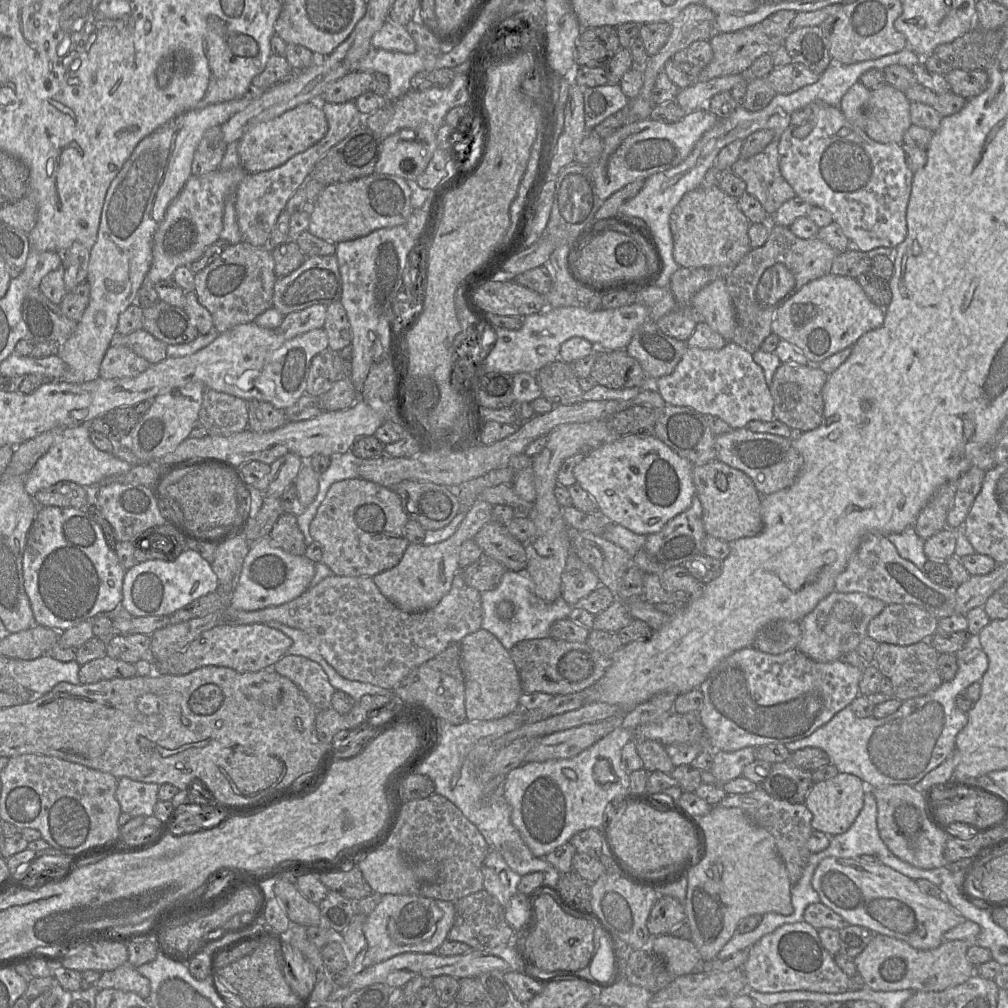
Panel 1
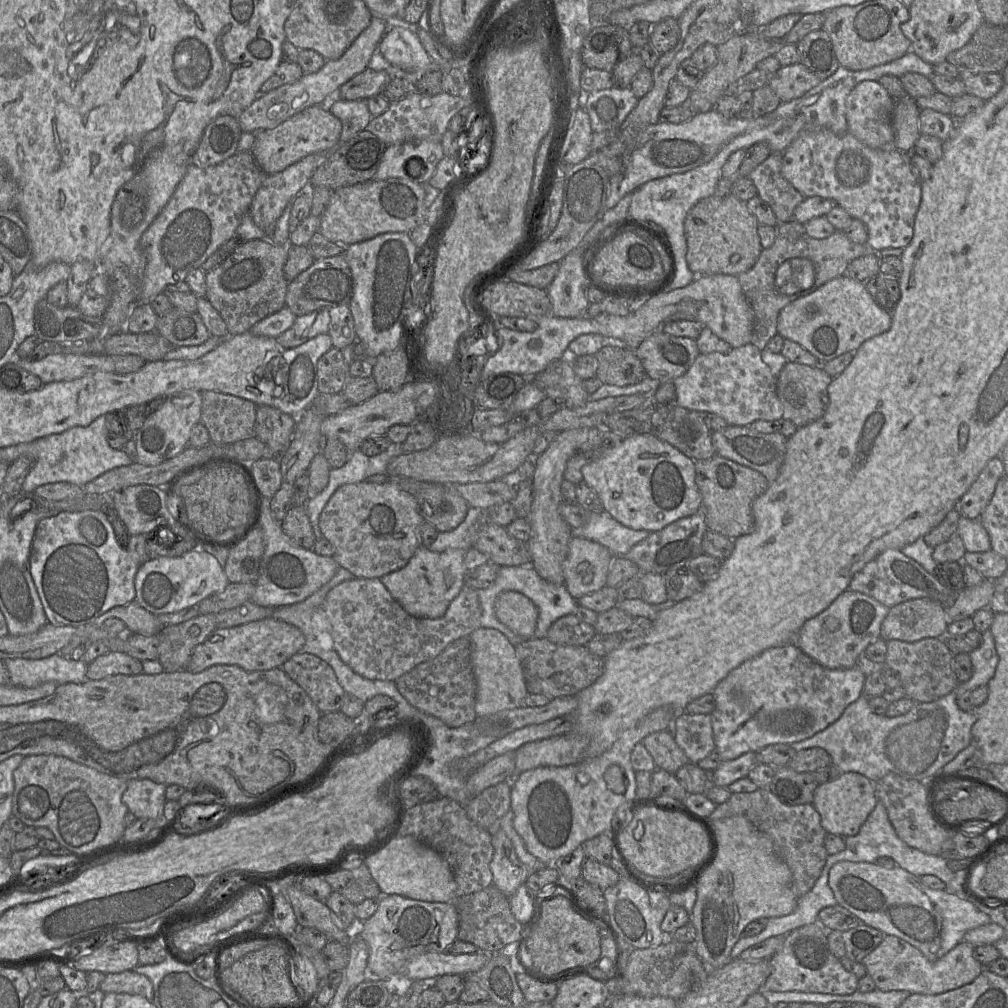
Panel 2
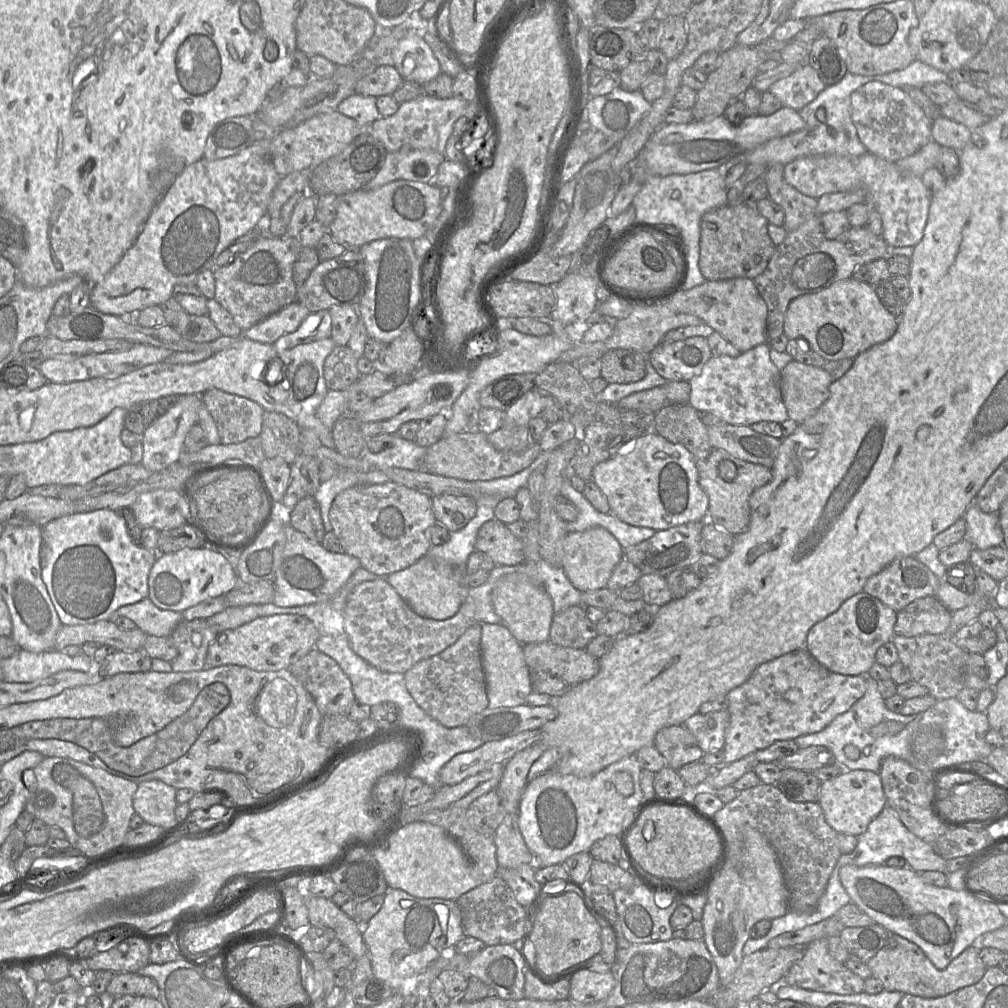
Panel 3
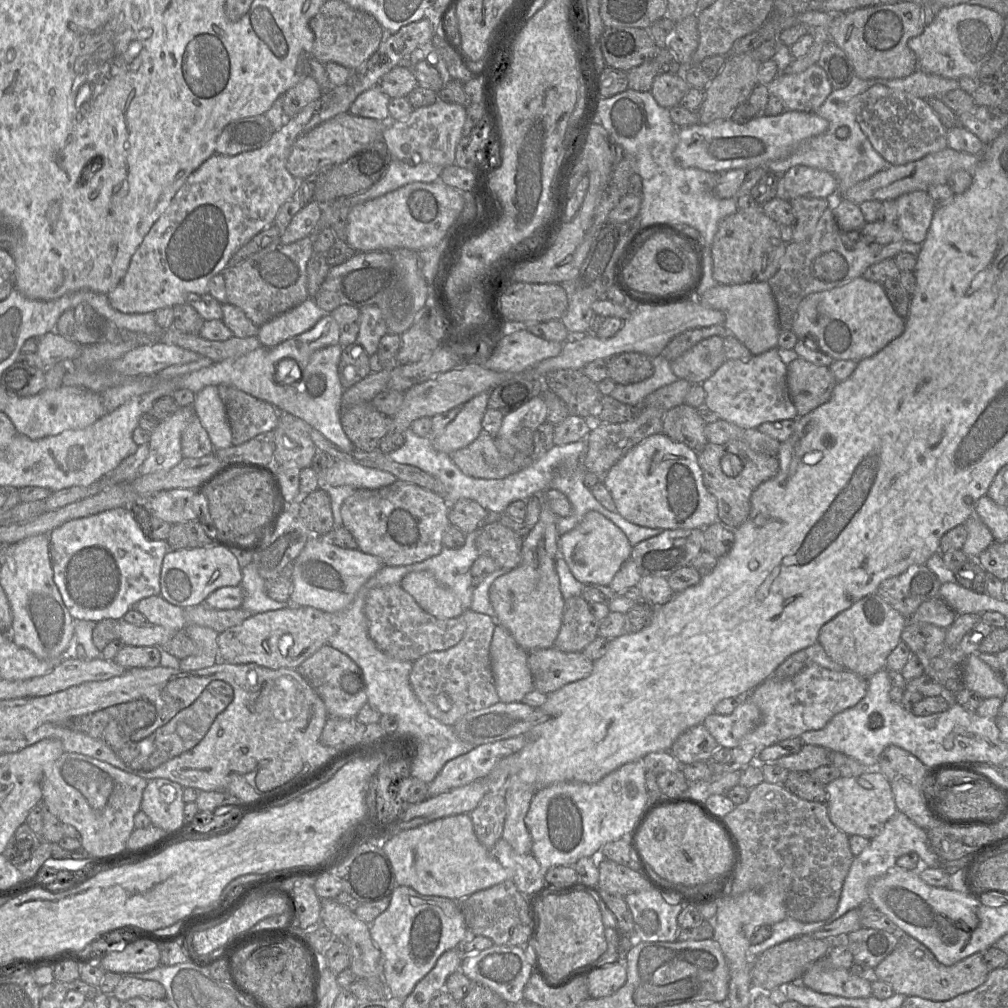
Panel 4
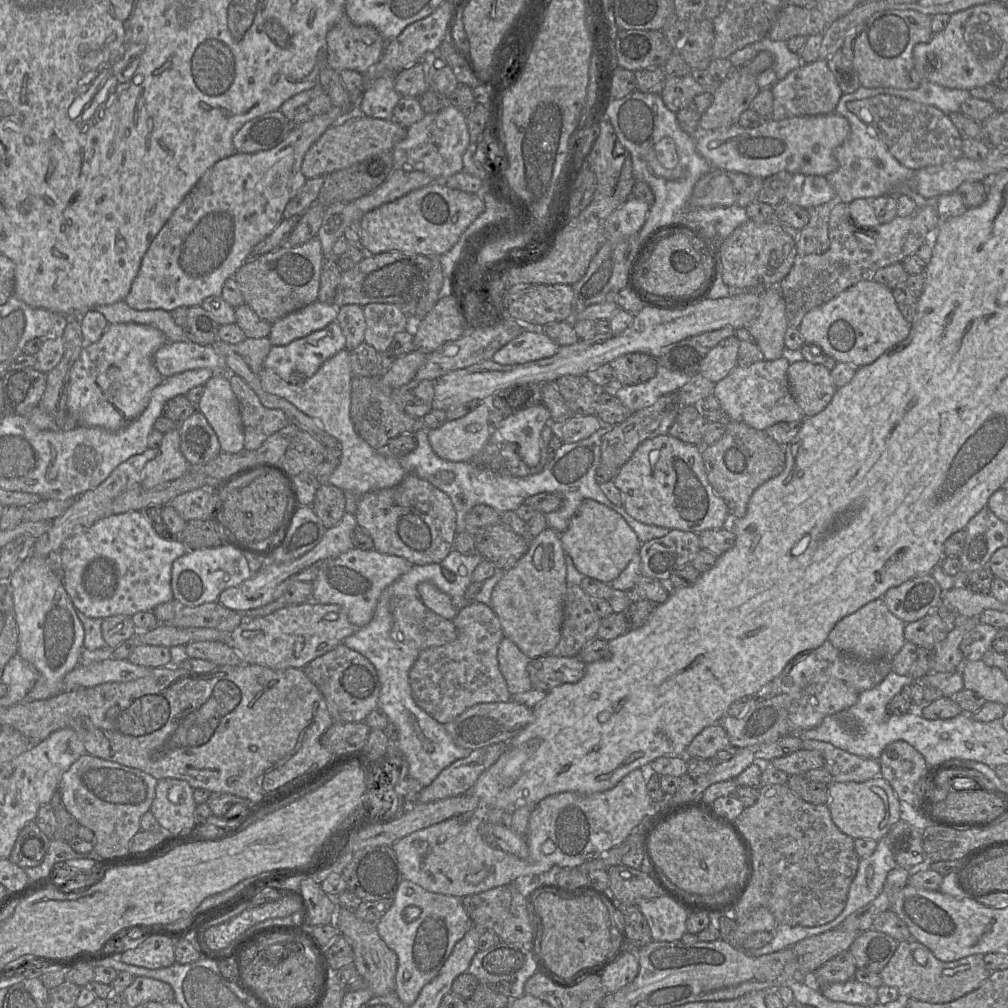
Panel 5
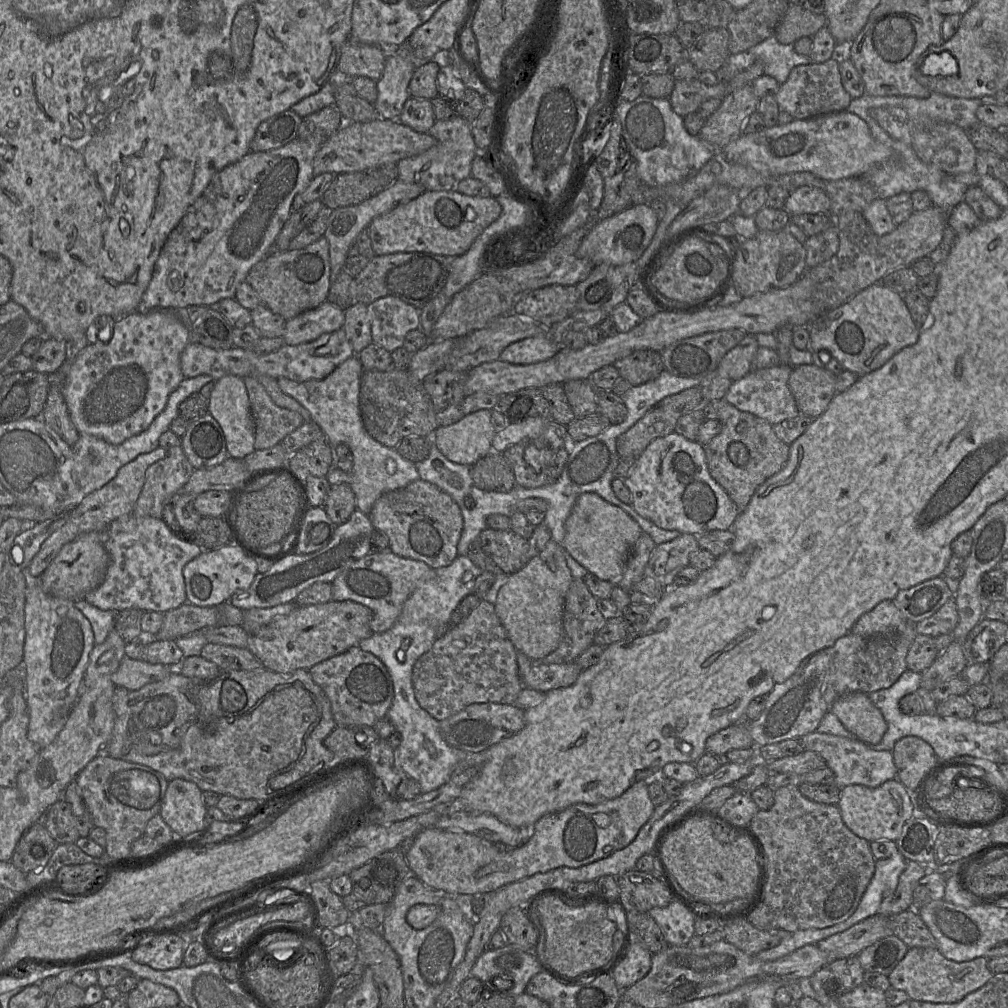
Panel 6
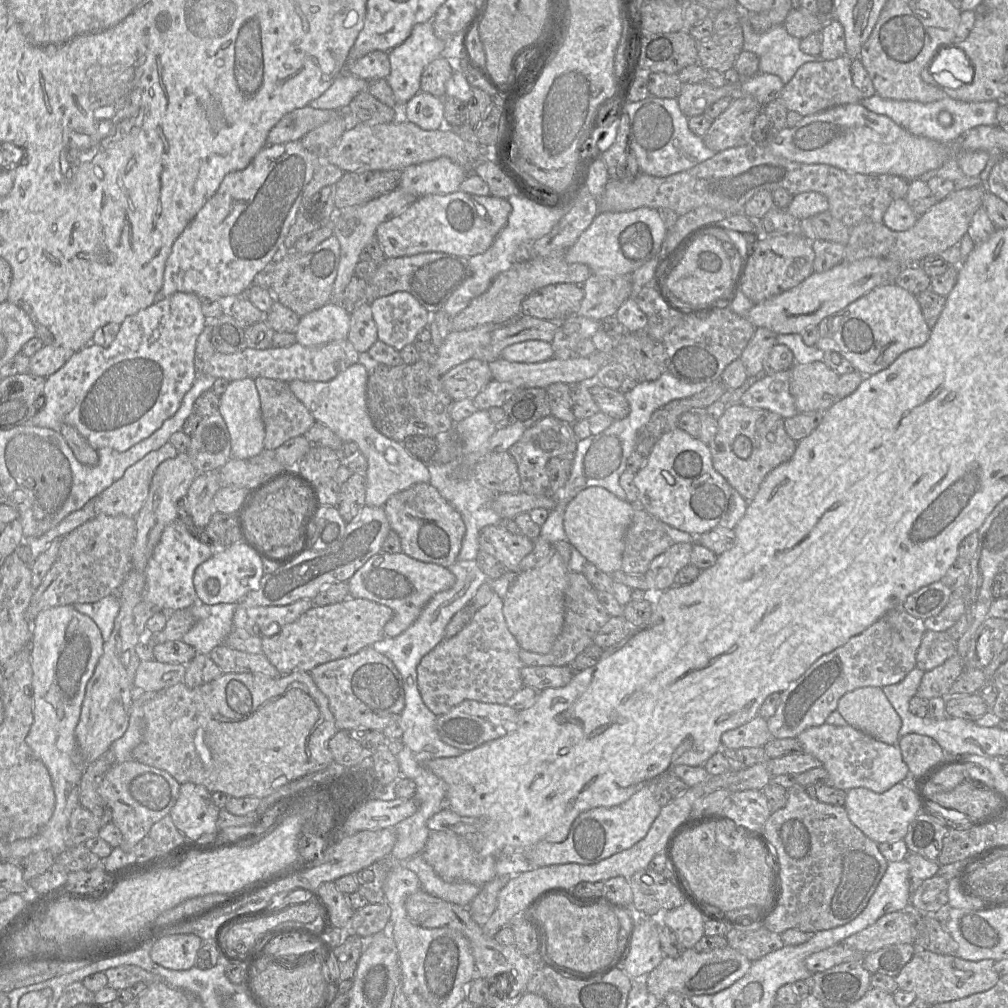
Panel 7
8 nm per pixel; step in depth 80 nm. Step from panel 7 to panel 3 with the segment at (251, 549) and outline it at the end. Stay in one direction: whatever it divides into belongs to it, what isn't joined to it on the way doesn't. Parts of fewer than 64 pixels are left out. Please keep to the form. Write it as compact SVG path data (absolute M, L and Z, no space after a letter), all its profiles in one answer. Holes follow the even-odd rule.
M206 544L204 547L179 550L174 553L159 554L148 576L148 598L160 609L182 613L184 610L197 606L199 603L226 595L238 586L239 580L231 563L220 553L206 547L215 546Z

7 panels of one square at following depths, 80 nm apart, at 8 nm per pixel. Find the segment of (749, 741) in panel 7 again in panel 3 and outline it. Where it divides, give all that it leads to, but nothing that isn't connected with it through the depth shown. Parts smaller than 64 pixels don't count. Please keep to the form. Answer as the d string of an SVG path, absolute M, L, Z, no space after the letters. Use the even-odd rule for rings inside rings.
M684 725L661 729L655 736L653 746L666 759L667 766L674 770L700 761L704 755L696 738Z

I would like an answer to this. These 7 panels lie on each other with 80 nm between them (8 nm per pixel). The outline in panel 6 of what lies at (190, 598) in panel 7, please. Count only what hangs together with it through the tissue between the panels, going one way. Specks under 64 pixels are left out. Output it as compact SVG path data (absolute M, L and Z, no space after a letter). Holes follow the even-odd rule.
M127 514L104 529L109 565L103 582L84 598L89 604L116 613L130 608L165 614L186 603L183 568L203 549L175 534L160 518Z

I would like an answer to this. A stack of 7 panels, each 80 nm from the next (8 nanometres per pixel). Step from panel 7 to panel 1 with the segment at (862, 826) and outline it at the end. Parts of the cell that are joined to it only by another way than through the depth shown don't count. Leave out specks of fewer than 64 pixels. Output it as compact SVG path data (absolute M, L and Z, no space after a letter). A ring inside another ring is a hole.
M839 773L829 780L815 783L804 801L812 814L812 828L831 836L845 833L859 815L867 789L860 778L849 773Z

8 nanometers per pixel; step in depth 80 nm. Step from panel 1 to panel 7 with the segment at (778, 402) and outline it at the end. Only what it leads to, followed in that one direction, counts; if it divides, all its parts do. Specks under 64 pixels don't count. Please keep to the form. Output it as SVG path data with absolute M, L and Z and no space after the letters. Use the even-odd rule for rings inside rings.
M818 361L794 364L790 369L790 393L798 413L826 411L837 399L839 375Z

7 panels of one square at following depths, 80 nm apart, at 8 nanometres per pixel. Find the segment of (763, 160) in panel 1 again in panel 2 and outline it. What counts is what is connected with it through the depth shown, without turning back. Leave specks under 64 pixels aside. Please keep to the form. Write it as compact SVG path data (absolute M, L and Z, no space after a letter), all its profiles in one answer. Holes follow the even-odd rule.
M771 152L748 176L757 188L757 196L773 210L779 223L793 221L795 208L805 199L782 175L781 153Z

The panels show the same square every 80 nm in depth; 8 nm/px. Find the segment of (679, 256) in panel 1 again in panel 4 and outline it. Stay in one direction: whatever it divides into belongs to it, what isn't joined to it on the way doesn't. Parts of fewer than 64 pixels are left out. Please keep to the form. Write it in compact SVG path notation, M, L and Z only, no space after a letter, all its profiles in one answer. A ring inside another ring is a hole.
M738 210L723 218L718 224L717 232L710 246L713 279L723 285L768 282L778 271L787 246L787 243L781 238L779 225L781 224L777 224L762 211Z

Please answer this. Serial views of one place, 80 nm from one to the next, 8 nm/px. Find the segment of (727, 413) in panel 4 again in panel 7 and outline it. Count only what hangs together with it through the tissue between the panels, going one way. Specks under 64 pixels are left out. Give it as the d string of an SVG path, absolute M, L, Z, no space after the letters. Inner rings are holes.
M790 370L765 374L741 397L740 404L749 408L764 409L787 419L798 414L789 389Z

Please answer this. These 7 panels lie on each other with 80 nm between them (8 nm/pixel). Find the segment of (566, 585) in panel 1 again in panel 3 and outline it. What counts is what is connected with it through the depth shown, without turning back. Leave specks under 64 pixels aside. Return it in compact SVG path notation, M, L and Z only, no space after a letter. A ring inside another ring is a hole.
M602 527L567 533L564 539L562 568L572 585L580 592L605 588L614 568L623 558L624 550L618 540Z

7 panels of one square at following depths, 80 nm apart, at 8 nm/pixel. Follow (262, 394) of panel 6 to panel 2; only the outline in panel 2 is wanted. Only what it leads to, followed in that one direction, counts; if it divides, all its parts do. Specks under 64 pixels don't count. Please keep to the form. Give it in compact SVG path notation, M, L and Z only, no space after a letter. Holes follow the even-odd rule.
M216 391L201 393L201 423L207 428L212 444L233 444L255 436L255 403Z

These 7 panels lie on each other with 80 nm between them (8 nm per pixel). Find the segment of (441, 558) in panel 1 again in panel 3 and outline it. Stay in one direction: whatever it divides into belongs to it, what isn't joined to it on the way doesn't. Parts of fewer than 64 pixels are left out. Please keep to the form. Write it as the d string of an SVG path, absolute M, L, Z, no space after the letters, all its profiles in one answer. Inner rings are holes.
M428 555L421 557L410 567L392 573L385 579L419 616L434 620L446 620L454 616L464 601L464 588L456 580L456 571L442 561Z

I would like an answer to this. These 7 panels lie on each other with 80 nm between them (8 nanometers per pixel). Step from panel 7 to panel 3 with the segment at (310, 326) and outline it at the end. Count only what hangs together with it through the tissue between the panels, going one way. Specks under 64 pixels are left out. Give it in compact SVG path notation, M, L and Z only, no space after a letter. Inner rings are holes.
M295 301L275 314L250 327L244 337L256 342L274 344L280 337L295 332L310 311Z

